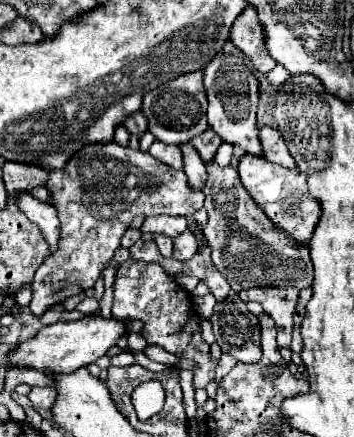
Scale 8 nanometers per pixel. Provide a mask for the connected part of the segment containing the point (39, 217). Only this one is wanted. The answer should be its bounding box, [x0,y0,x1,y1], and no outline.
[18,193,60,255]

